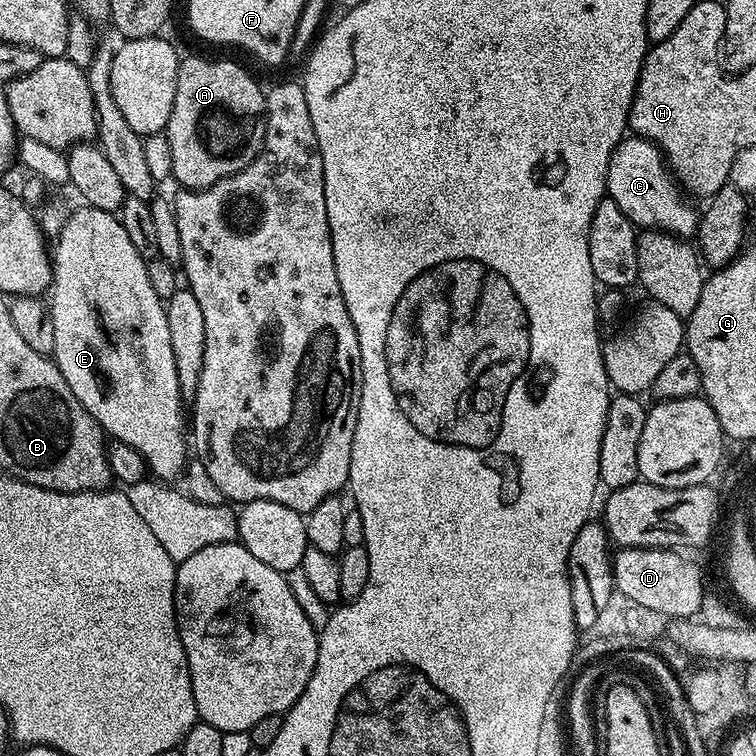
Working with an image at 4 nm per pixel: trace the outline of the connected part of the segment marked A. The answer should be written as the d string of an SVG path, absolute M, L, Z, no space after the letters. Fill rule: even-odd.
M185 55L178 66L178 86L174 90L174 110L170 110L170 122L166 135L170 142L170 150L174 154L174 166L171 179L177 180L184 190L199 190L214 186L227 176L238 174L262 150L264 145L263 119L240 120L243 116L259 117L266 108L266 92L260 84L240 64L232 60L207 60L204 56Z

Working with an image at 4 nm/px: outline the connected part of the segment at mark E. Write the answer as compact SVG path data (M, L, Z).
M80 206L77 212L75 210L69 211L68 220L62 226L56 243L58 244L56 248L54 246L54 251L50 256L52 261L50 307L54 322L54 350L51 355L55 359L58 370L62 374L62 378L66 378L66 386L70 386L70 390L74 390L74 398L78 398L78 402L82 402L82 406L99 422L100 427L113 441L126 446L134 446L134 450L138 450L138 454L142 454L147 471L157 481L172 482L179 472L181 475L185 471L186 461L190 456L188 453L189 441L186 439L186 404L180 398L178 370L174 370L174 350L170 347L170 330L166 323L164 301L158 298L158 294L154 294L154 286L150 286L148 260L142 254L138 254L134 242L130 242L126 230L113 213L103 212L91 206Z

